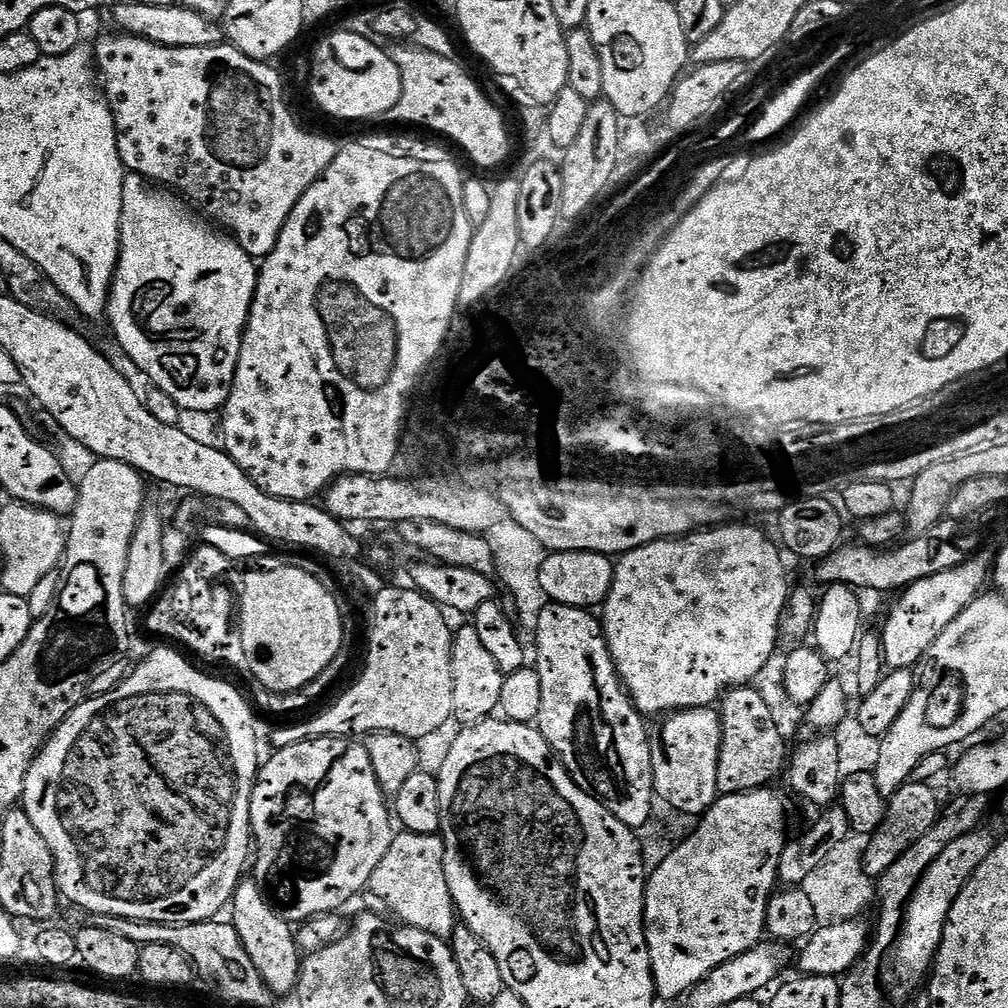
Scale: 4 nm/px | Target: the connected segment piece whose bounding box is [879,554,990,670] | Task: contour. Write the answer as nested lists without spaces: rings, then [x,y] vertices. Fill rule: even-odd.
[[[980,555],[965,559],[954,570],[922,578],[922,582],[914,582],[895,597],[896,605],[884,620],[884,632],[879,633],[884,662],[889,669],[915,669],[926,650],[934,646],[938,634],[942,634],[942,630],[946,630],[946,626],[950,626],[950,622],[954,622],[954,618],[958,618],[958,614],[962,614],[962,610],[966,610],[966,606],[973,604],[981,595],[983,588],[980,587],[990,576],[990,560]]]

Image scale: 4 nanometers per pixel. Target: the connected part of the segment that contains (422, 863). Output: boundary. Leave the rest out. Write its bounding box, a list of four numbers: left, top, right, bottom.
[367,831,458,938]

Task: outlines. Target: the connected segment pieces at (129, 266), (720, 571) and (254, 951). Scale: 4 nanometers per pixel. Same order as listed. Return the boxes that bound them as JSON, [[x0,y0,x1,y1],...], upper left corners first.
[[106,172,257,414],[602,524,790,717],[230,878,302,995]]

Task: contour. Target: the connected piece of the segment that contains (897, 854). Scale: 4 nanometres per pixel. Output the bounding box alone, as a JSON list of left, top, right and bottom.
[862,782,942,878]

